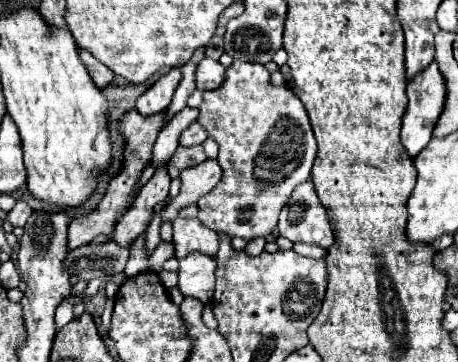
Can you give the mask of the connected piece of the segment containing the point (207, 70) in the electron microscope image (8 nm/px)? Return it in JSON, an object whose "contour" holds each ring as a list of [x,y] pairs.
{"contour":[[[203,58],[199,64],[197,64],[197,70],[195,70],[195,80],[197,80],[197,90],[213,90],[217,88],[221,82],[223,82],[223,76],[225,74],[225,68],[213,60],[213,58]]]}

